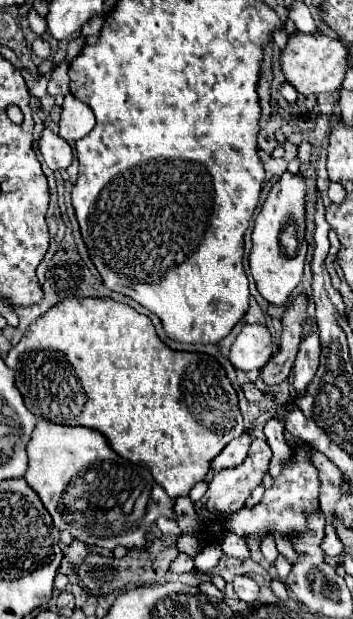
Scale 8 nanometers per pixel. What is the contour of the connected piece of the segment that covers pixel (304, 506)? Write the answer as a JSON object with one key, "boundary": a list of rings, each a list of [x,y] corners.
{"boundary":[[[308,443],[298,445],[298,449],[294,451],[294,457],[288,461],[284,471],[274,479],[274,485],[266,489],[262,501],[252,509],[242,507],[240,511],[230,515],[230,531],[240,537],[256,535],[258,539],[264,539],[274,533],[282,533],[284,537],[304,533],[308,525],[308,515],[320,509],[320,501],[318,501],[320,477],[318,477],[316,465],[312,463],[312,451],[314,447]]]}

